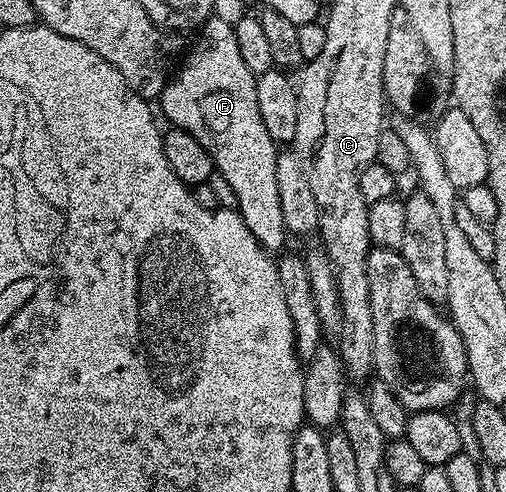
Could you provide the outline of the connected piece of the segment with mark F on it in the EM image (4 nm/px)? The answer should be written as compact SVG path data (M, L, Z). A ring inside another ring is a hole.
M209 16L158 99L171 127L194 134L206 154L210 154L213 169L230 182L238 198L236 211L246 226L250 226L254 238L269 254L279 253L286 229L274 175L278 145L266 131L262 114L258 114L256 77L238 51L238 38L234 38L234 26L230 22Z

